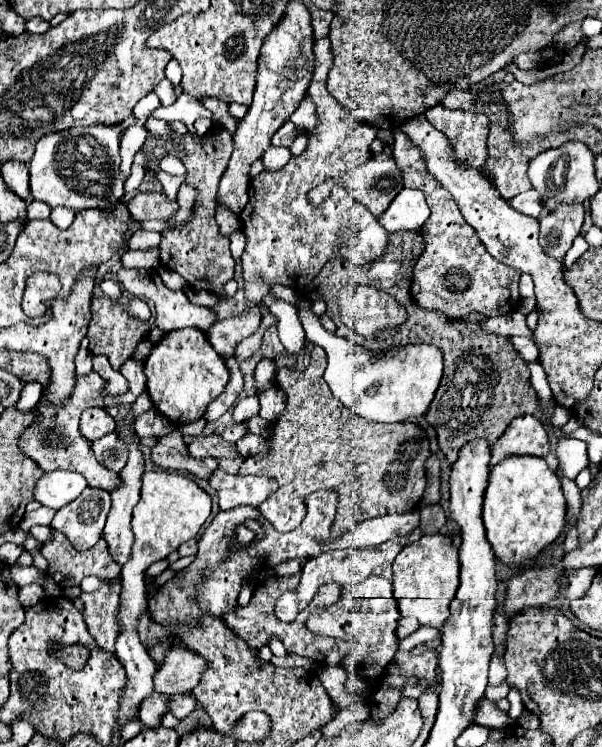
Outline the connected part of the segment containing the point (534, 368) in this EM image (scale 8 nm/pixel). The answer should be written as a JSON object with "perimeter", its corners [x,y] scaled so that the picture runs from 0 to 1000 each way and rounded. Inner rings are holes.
{"perimeter":[[[884,485],[884,487],[877,487],[877,493],[880,493],[880,511],[884,511],[890,527],[897,533],[904,533],[904,535],[917,533],[917,525],[914,525],[914,517],[907,511],[907,498],[904,498],[900,487],[897,485]]]}

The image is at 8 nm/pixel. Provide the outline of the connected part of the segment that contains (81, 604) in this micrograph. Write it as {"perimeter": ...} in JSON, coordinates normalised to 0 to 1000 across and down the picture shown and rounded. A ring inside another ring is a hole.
{"perimeter":[[[186,779],[166,784],[159,793],[133,795],[123,803],[133,819],[140,822],[140,830],[159,862],[183,873],[189,873],[189,857],[196,846],[196,835],[193,835],[196,795],[199,795],[199,782]]]}

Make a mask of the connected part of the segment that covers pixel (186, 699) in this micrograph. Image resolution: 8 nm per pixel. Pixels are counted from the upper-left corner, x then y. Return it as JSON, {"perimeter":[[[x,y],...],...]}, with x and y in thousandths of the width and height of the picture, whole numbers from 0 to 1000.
{"perimeter":[[[296,929],[296,932],[279,932],[282,937],[282,953],[292,959],[292,961],[306,961],[312,959],[319,950],[322,950],[322,937],[309,929]]]}

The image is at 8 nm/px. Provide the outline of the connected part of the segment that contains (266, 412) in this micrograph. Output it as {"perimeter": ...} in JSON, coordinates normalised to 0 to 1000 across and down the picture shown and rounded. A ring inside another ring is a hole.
{"perimeter":[[[458,517],[432,527],[432,557],[439,562],[455,565],[465,557],[465,552],[472,549],[472,544],[475,544],[472,527]]]}

